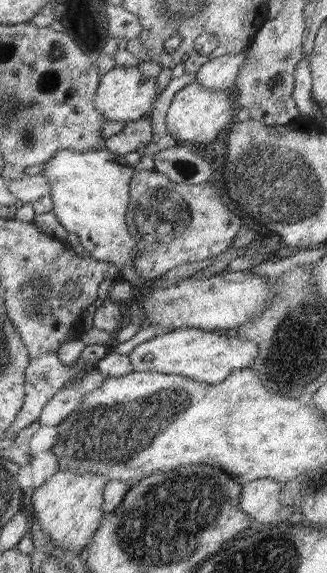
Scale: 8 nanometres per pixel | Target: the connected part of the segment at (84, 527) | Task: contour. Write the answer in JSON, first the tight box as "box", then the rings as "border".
{"box":[31,468,108,551],"border":[[[59,468],[49,481],[43,482],[41,487],[35,489],[31,502],[35,517],[39,520],[43,533],[53,542],[50,550],[57,551],[59,546],[67,550],[85,549],[97,531],[97,525],[101,523],[101,517],[105,517],[103,507],[103,487],[108,482],[105,476],[95,472],[83,472],[75,476],[69,468]]]}

